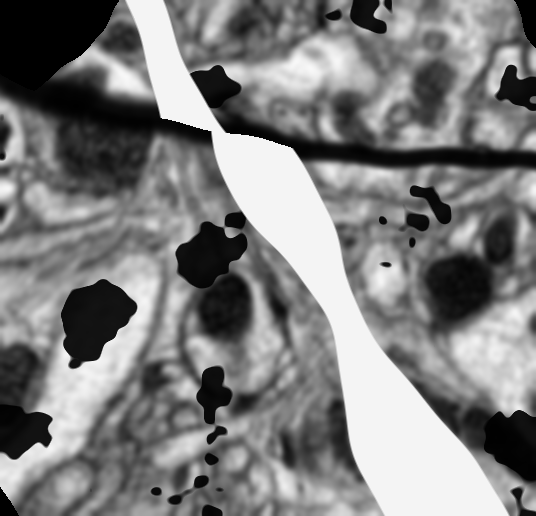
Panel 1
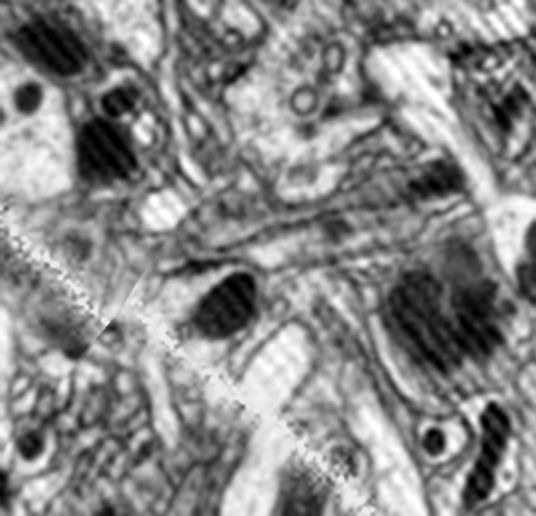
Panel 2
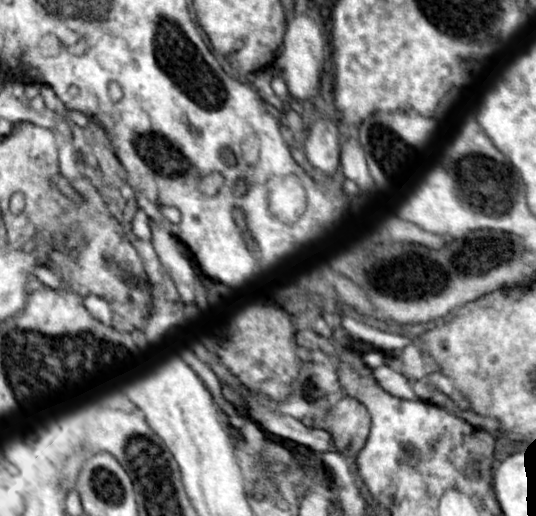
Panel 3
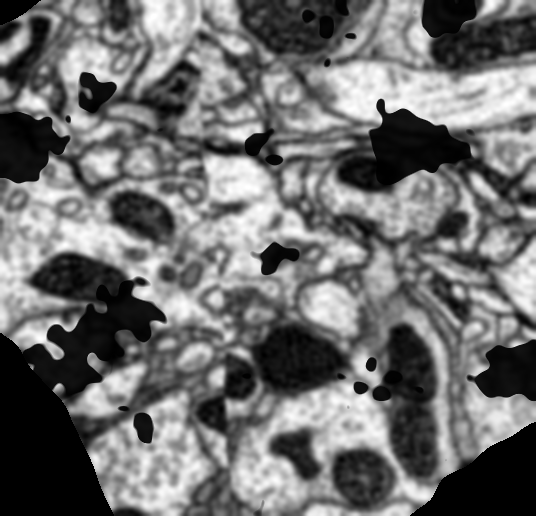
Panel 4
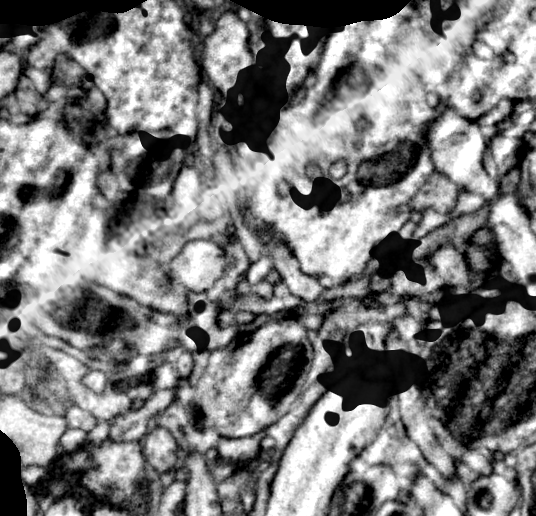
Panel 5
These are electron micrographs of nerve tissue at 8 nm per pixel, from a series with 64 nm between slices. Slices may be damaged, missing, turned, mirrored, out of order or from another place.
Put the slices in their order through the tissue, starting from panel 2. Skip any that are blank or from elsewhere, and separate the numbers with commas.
2, 1, 5, 4, 3

